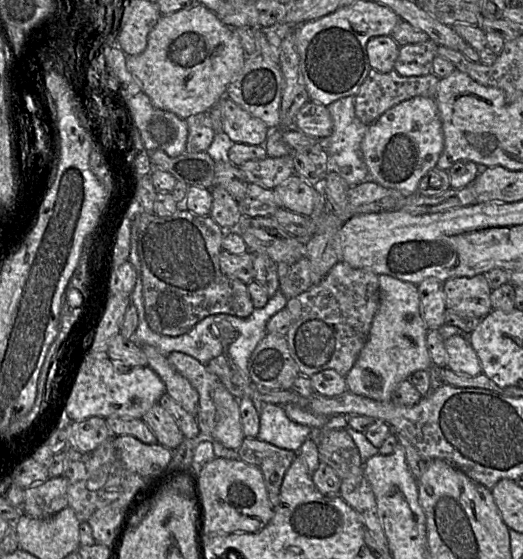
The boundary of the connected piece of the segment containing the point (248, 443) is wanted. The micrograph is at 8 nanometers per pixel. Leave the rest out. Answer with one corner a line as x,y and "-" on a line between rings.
245,437
237,454
238,459
261,470
269,501
273,507
277,507
283,478
297,452
278,448
257,438

